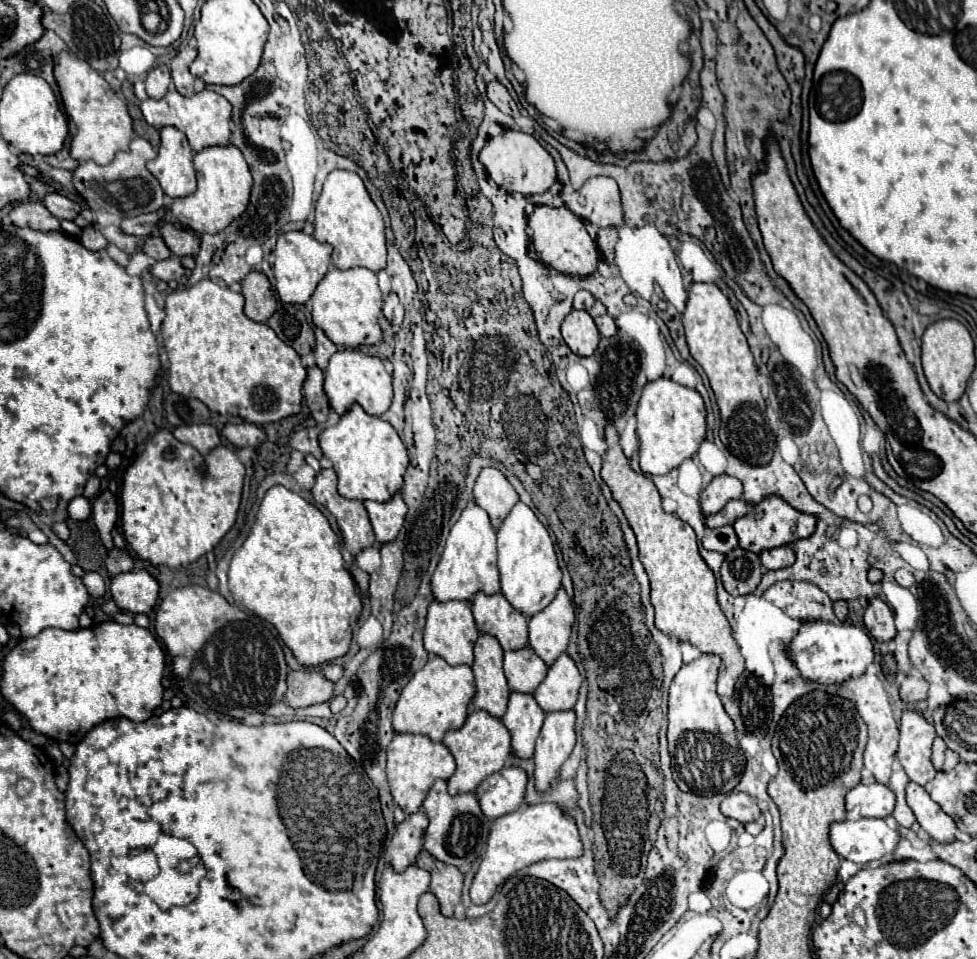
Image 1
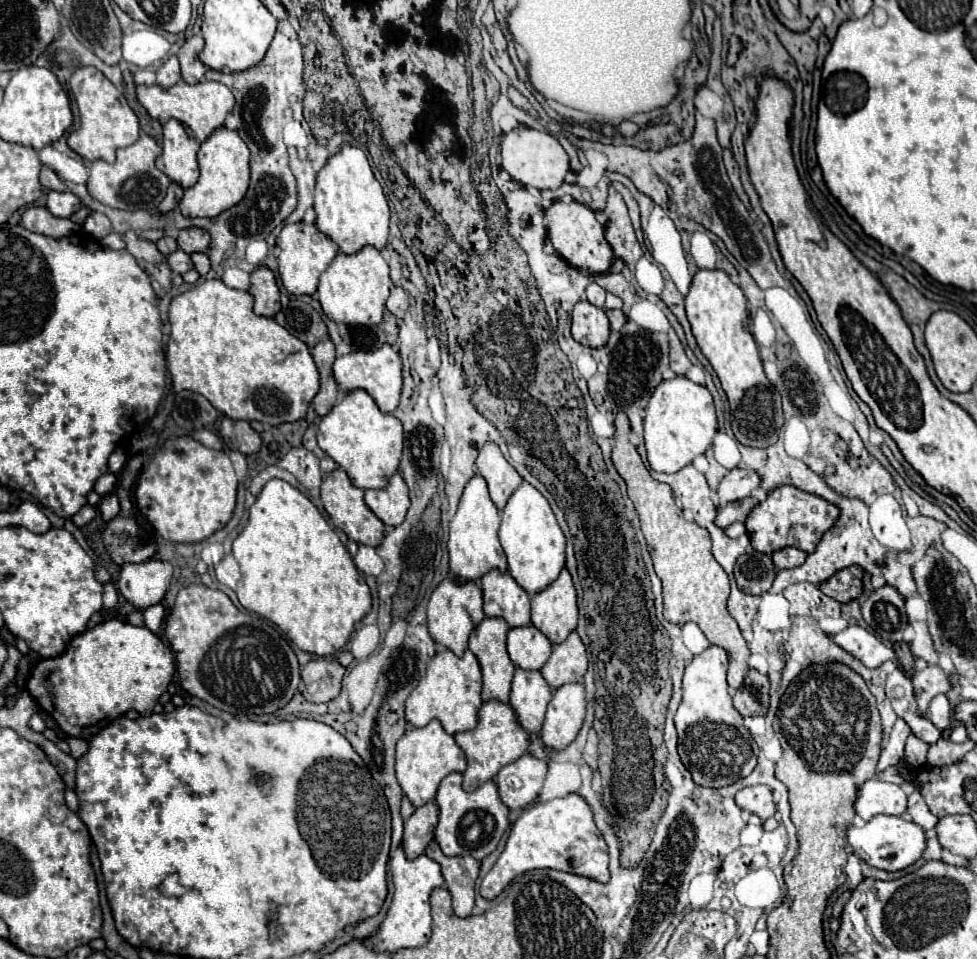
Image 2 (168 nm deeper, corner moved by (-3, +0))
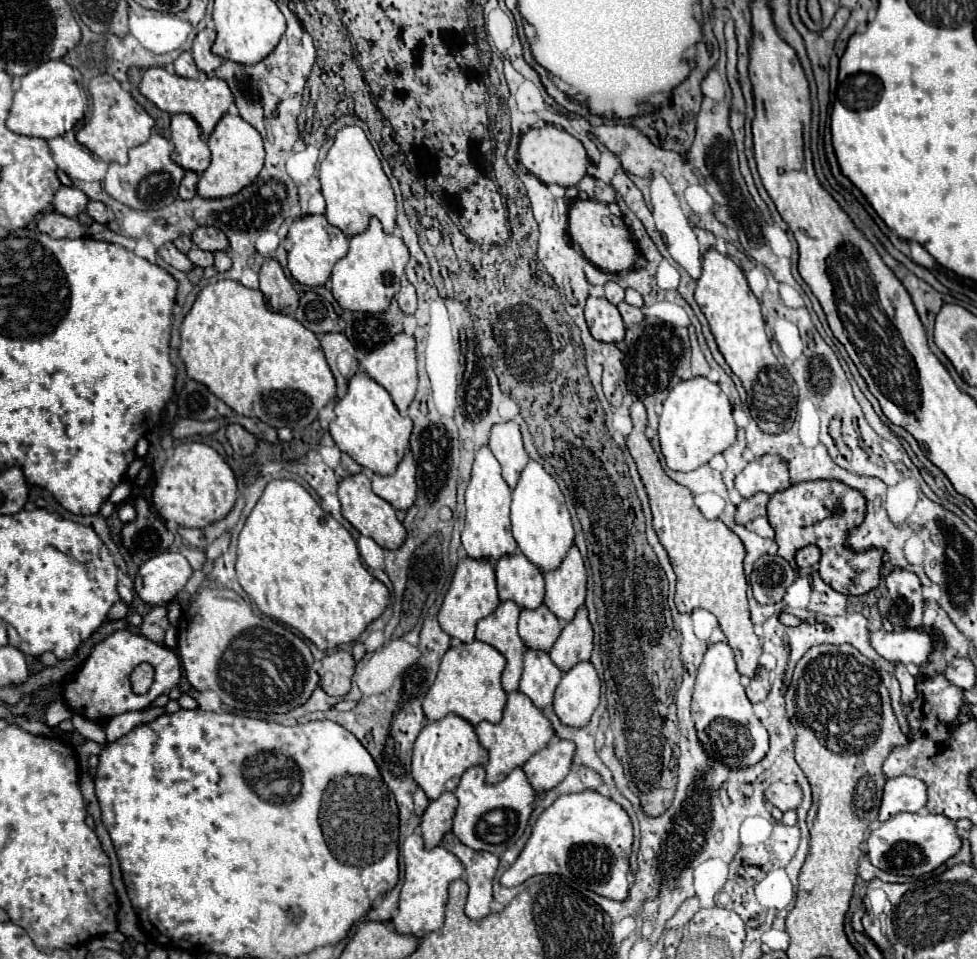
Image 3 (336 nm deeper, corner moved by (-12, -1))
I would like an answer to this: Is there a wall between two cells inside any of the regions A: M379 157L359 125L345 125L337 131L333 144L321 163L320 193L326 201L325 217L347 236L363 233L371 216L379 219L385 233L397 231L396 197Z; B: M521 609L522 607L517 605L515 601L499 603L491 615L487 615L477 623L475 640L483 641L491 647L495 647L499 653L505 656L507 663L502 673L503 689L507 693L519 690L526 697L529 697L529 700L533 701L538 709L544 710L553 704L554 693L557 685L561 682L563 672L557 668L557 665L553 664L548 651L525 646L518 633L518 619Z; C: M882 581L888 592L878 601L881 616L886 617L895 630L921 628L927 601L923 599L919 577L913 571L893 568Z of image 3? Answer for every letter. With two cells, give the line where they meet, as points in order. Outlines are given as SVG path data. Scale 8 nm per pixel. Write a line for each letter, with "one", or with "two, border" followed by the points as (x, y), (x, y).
A: one
B: two, border (527, 648), (523, 653), (523, 668), (518, 689)
C: one

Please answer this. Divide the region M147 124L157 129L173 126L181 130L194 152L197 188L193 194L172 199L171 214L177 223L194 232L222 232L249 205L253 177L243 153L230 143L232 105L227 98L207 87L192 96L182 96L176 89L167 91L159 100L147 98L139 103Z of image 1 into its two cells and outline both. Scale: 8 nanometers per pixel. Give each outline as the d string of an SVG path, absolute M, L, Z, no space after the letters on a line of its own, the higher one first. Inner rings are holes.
M206 87L201 92L185 97L172 88L159 100L147 98L139 105L147 124L157 129L173 126L181 130L187 136L187 141L194 153L209 148L209 146L225 146L230 143L232 105L227 98L212 89Z
M235 144L225 146L209 146L194 153L197 188L193 194L172 199L171 214L177 223L191 228L194 232L222 232L235 218L245 213L249 205L253 177L243 153Z

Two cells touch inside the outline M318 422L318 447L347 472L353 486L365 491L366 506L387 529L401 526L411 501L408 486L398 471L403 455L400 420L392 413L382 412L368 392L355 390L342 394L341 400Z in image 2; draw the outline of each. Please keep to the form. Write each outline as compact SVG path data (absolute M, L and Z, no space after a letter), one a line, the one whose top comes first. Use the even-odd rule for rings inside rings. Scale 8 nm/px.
M355 390L342 394L341 400L318 422L318 447L347 472L356 488L384 489L392 475L399 472L403 455L402 423L392 413L382 412L368 392Z
M399 472L384 489L365 490L364 500L387 529L401 526L411 505L408 486Z

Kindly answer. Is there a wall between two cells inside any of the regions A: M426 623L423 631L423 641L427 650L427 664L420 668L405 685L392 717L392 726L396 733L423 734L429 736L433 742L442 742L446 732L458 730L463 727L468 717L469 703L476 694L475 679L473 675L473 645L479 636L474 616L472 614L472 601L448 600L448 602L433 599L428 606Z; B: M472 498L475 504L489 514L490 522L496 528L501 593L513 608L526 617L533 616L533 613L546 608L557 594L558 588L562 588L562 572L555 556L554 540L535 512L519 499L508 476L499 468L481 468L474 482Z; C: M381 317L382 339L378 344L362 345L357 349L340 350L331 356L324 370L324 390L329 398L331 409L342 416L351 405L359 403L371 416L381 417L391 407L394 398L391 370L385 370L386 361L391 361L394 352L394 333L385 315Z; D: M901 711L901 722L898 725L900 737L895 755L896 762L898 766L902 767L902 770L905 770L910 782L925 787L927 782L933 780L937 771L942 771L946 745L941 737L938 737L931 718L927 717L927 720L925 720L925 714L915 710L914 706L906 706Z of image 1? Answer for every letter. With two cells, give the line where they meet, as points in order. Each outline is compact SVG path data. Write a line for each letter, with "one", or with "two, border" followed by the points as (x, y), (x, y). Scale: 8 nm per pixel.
A: two, border (429, 654), (439, 655), (451, 665), (466, 663), (471, 666)
B: two, border (519, 499), (509, 509), (498, 529)
C: two, border (359, 351), (376, 355), (386, 360)
D: two, border (937, 737), (931, 743), (929, 759), (930, 763), (938, 770)

